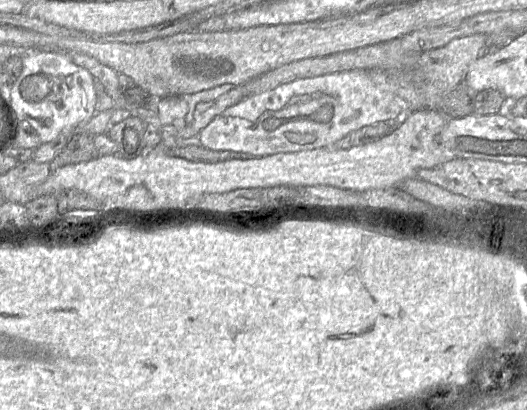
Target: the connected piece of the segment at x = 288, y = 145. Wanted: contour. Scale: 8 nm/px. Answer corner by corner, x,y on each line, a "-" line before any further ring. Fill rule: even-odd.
349,70
311,78
294,80
289,83
245,97
238,104
227,108
214,117
200,131
201,145
212,151
233,151
255,157
278,153
293,153
314,149
331,149
332,145
350,132
379,122
396,122
407,113
406,102
388,89
388,77
368,70
-
295,96
308,96
304,102
288,105

